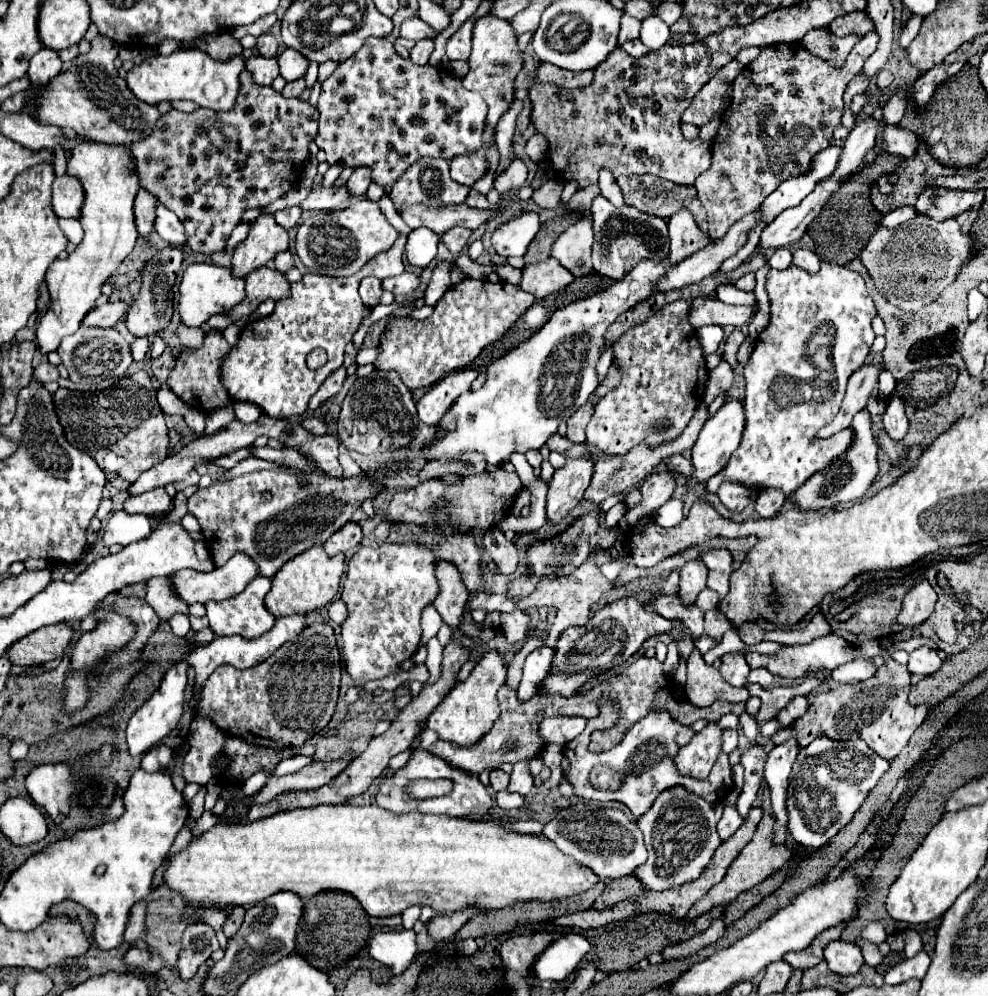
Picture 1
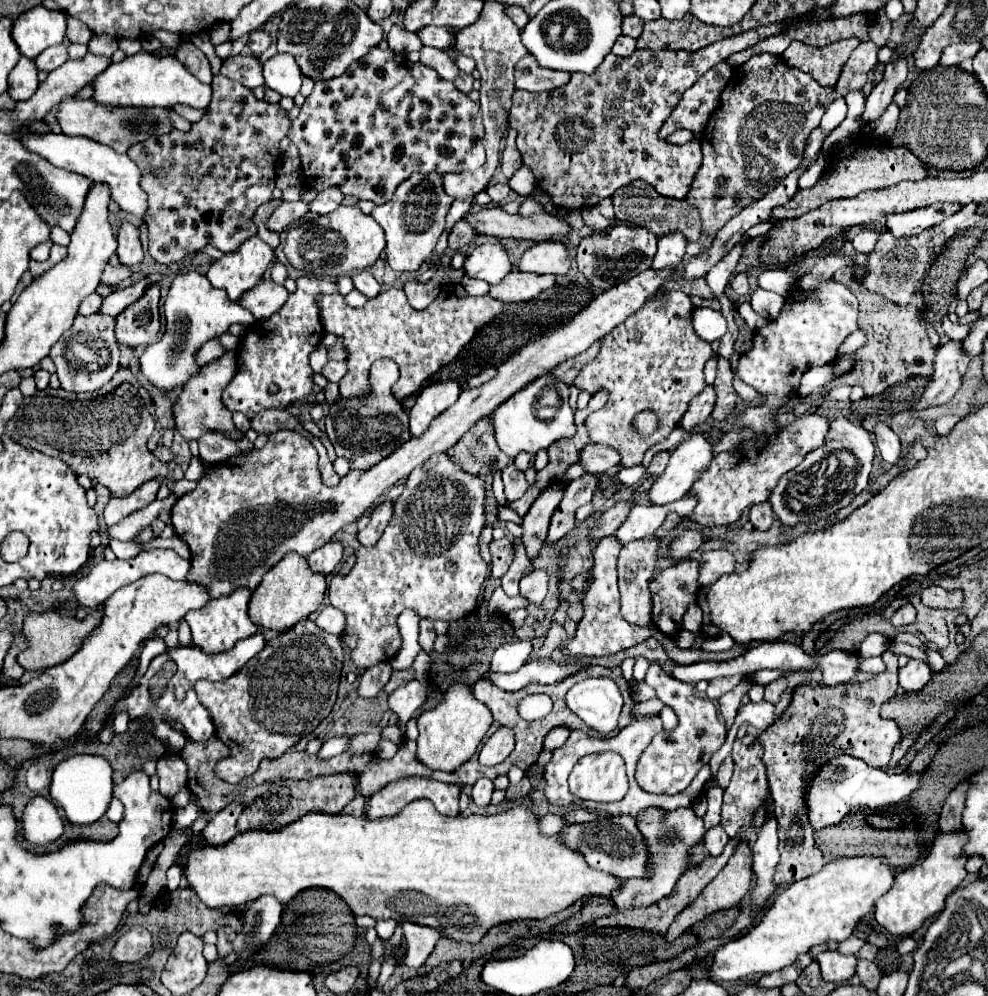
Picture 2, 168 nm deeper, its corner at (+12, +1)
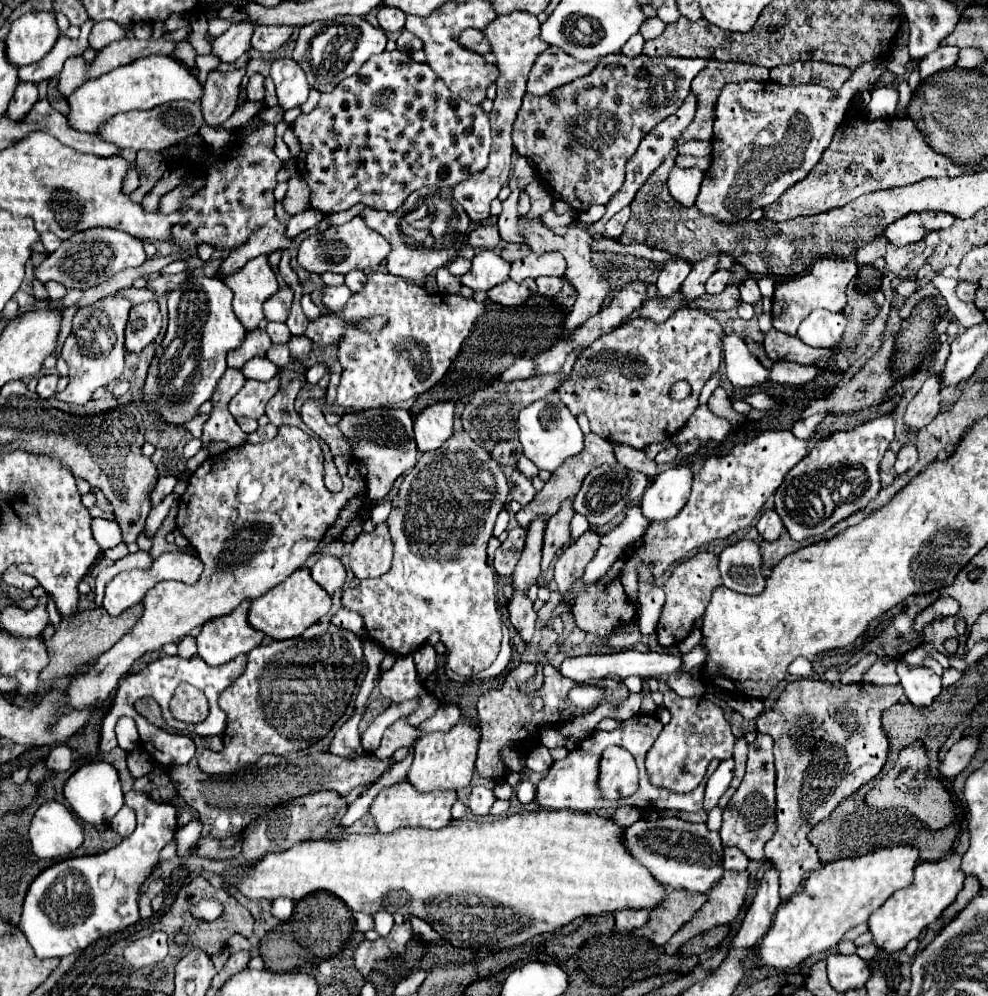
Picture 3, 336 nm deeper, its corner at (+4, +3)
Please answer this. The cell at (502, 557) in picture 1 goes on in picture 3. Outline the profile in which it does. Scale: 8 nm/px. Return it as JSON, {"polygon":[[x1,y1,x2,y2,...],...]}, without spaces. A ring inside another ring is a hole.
{"polygon":[[518,526,508,532,508,538,500,544,500,548,494,554,494,564,492,564,500,576,512,576,524,548,524,540,526,540,524,528]]}

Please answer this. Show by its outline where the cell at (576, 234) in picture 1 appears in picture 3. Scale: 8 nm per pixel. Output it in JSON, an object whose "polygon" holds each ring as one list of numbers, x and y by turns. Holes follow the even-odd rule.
{"polygon":[[530,252,526,258,520,258,512,264,510,276,514,282,522,282,526,278,538,278,538,276,564,276,566,262,562,254,548,252,548,254,536,254]]}

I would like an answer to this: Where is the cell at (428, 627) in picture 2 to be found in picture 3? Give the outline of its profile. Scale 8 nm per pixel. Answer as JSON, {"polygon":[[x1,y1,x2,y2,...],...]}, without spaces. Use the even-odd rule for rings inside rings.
{"polygon":[[432,644,420,646,420,650,414,652,414,662,422,678,426,678,436,668,436,650]]}

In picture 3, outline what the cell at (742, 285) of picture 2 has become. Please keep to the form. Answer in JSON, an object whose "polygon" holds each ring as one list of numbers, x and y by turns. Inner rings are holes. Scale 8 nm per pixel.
{"polygon":[[754,278,744,280,738,288,740,288,740,298,742,298,744,302,748,302,748,304,756,304,756,302,762,298,762,294,760,294,758,284,756,284]]}

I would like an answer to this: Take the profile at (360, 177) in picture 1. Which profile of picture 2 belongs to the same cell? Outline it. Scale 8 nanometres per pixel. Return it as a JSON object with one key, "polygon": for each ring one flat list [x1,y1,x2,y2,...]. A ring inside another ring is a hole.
{"polygon":[[330,188,328,192,320,192,320,194,316,196,316,200,310,202,308,212,318,214,318,216,324,216,324,214,332,212,336,206,340,206,340,202,342,202,340,192,336,192,336,188]]}

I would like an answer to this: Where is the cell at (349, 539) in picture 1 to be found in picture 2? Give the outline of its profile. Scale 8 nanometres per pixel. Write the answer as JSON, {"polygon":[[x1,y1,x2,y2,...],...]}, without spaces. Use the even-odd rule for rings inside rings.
{"polygon":[[328,542,324,544,324,548,318,548,316,552,312,552,312,556,308,556,308,566,316,574,330,576,336,572,340,560,342,560,342,546,338,542]]}

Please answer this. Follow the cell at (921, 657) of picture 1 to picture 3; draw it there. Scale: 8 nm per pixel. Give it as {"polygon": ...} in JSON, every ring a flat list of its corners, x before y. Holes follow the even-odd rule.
{"polygon":[[898,662,896,672,900,676,900,684,902,684,908,700,916,706,930,706,932,700,942,690,940,676,928,668,922,668,922,666,910,668,910,666,904,666]]}

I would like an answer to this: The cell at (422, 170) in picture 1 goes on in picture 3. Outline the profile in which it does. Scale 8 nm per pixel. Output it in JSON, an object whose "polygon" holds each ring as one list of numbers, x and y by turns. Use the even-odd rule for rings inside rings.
{"polygon":[[424,186,406,198,404,206,394,212,366,208,362,212,368,226,380,232,392,246,386,268,390,274,406,280,424,280,436,268,448,264,456,252,466,244,466,234,470,228,470,218,456,198,452,198,452,188]]}

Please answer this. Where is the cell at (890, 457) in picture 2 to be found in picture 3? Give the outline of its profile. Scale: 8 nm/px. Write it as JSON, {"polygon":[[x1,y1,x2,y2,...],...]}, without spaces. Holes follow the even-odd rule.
{"polygon":[[904,444,900,450,898,450,898,454,896,454,896,472,898,474,902,474,902,472,906,472,908,468,912,468,914,464,916,464,916,460,918,460,918,452,916,452,916,446,914,444]]}

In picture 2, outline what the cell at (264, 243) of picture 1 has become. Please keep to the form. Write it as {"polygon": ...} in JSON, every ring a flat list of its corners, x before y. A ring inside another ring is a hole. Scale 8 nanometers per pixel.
{"polygon":[[258,236,246,240,238,252,224,254,212,262,206,278,214,288,228,292,228,300,238,302,244,292,260,284,266,268,274,260,274,250]]}

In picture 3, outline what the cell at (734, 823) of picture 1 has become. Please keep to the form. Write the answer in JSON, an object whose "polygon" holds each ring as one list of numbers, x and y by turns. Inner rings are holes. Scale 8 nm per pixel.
{"polygon":[[726,846,724,848,724,868,726,870,746,870,748,868,748,858,744,858,744,854,740,850,736,850,734,846]]}

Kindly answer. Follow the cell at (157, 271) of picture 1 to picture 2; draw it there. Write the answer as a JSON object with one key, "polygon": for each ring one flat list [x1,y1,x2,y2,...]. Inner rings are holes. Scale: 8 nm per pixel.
{"polygon":[[154,284,152,288,148,288,144,298,140,298,136,304,130,304,116,318,116,338,120,344,134,348,140,344,154,342,156,334,160,332,158,298,160,286]]}

